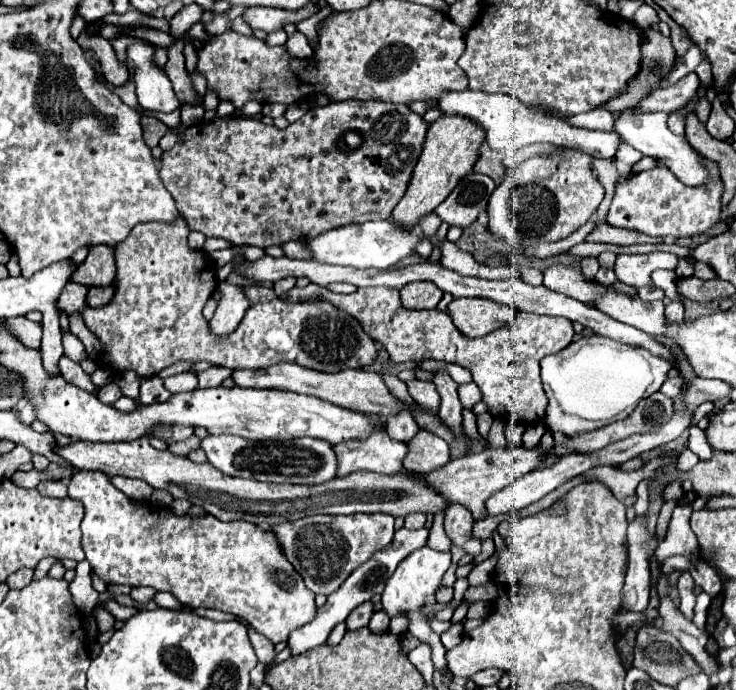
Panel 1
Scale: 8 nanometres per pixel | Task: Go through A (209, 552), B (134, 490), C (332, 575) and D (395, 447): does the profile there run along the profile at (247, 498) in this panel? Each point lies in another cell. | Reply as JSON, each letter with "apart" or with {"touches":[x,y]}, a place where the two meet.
{"A":{"touches":[237,520]},"B":{"touches":[134,478]},"C":{"touches":[334,514]},"D":{"touches":[369,472]}}

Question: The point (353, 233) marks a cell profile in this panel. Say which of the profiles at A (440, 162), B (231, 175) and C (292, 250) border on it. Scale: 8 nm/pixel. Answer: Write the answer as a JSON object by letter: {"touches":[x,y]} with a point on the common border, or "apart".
{"A":{"touches":[401,226]},"B":{"touches":[345,225]},"C":{"touches":[306,250]}}

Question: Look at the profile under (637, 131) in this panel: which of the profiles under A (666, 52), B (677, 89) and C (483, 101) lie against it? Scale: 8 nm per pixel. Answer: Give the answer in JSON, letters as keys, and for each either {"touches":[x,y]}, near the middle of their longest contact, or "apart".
{"A":{"touches":[625,108]},"B":{"touches":[651,111]},"C":{"touches":[618,134]}}

